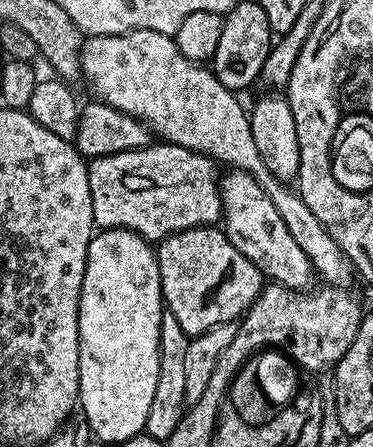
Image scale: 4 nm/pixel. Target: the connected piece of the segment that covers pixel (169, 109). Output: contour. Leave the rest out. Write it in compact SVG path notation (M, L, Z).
M134 29L130 33L120 35L104 35L103 37L90 37L82 46L82 77L90 84L90 89L95 98L103 101L106 105L116 107L116 111L124 111L136 119L146 122L150 127L151 134L158 133L163 142L179 145L193 153L202 153L215 163L221 163L231 170L243 169L246 173L251 173L257 183L260 184L272 203L275 204L276 211L280 214L280 219L291 232L292 239L299 244L300 249L308 255L308 259L313 263L317 276L327 286L336 289L349 290L352 281L356 279L356 271L349 259L340 250L339 244L332 239L327 229L320 219L316 218L304 201L300 199L297 192L290 188L285 182L279 181L268 167L264 167L264 159L260 159L260 151L256 147L256 142L252 140L252 127L250 126L250 114L247 106L241 105L237 101L235 90L224 87L220 79L216 79L213 68L197 61L184 59L180 55L180 47L176 44L173 36L160 31L148 31L147 29Z

